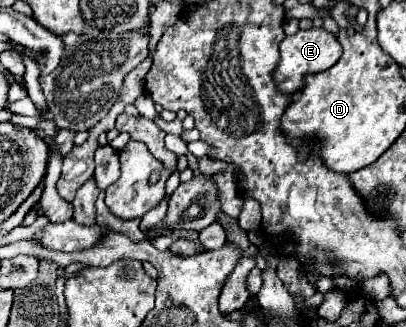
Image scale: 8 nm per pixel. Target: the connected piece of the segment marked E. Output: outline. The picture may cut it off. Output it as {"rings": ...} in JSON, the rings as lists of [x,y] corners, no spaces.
{"rings":[[[310,28],[310,30],[298,30],[292,36],[286,36],[280,42],[280,64],[274,70],[274,82],[280,92],[284,94],[296,94],[304,86],[306,74],[316,74],[322,70],[332,68],[342,56],[342,46],[338,44],[336,36],[326,32],[324,28]]]}

